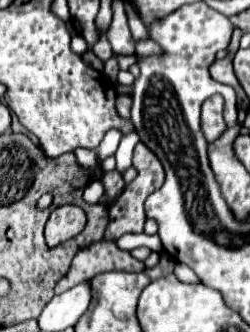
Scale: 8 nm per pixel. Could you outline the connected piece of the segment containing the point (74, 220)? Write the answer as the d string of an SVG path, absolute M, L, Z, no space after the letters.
M59 206L51 212L45 224L45 240L53 248L77 236L83 228L85 228L85 212L79 206Z

